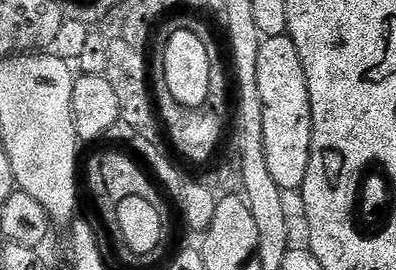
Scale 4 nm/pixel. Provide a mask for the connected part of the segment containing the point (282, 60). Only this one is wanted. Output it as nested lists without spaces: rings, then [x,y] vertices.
[[[288,35],[262,40],[257,60],[257,94],[261,100],[267,171],[271,171],[271,179],[282,191],[300,190],[302,183],[309,180],[307,163],[311,159],[313,124],[307,75],[299,51],[295,51],[295,43]]]

